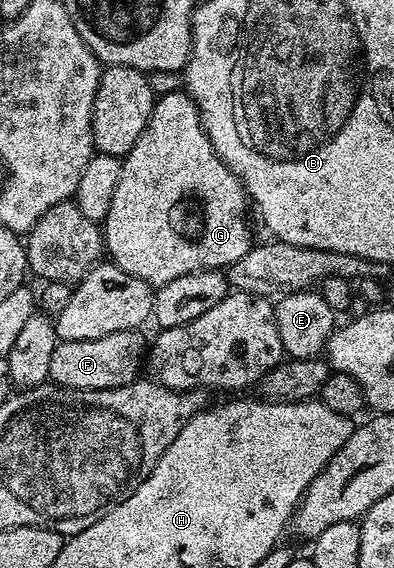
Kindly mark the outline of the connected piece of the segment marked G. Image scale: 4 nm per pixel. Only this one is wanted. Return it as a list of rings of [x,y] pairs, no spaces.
[[[184,90],[166,93],[157,99],[156,104],[152,107],[150,122],[146,122],[146,130],[142,130],[138,142],[134,142],[128,155],[123,157],[122,178],[118,178],[118,186],[114,186],[114,198],[110,202],[110,214],[106,214],[106,218],[102,222],[104,247],[111,263],[117,264],[126,274],[130,274],[134,278],[142,278],[142,282],[153,286],[174,282],[174,278],[182,278],[186,274],[224,270],[228,265],[238,262],[253,248],[254,239],[252,239],[251,230],[248,229],[248,208],[250,212],[248,194],[240,184],[240,180],[218,158],[218,154],[206,134],[204,124],[200,121],[200,112],[197,110],[195,102],[189,98],[187,91]]]

